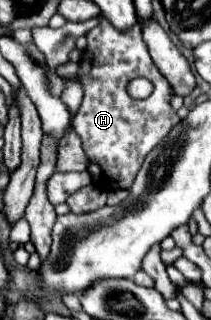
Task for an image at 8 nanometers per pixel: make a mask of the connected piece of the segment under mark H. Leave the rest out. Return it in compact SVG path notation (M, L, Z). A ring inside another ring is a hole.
M101 18L101 24L85 36L87 48L83 50L79 70L75 76L69 76L69 80L79 82L83 88L83 102L73 118L73 126L81 136L83 150L89 160L87 172L91 174L93 184L103 190L129 190L145 156L179 122L175 110L169 106L173 92L153 64L139 24L131 30L119 32ZM137 76L151 80L155 86L153 94L145 100L133 100L125 92L127 82Z

